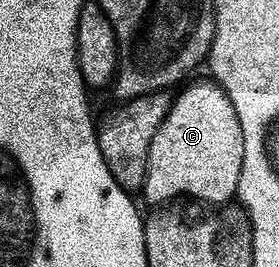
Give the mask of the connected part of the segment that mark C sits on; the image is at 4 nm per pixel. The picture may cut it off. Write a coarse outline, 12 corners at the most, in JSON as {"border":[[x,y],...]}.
{"border":[[189,80],[150,143],[142,197],[237,196],[234,103]]}

